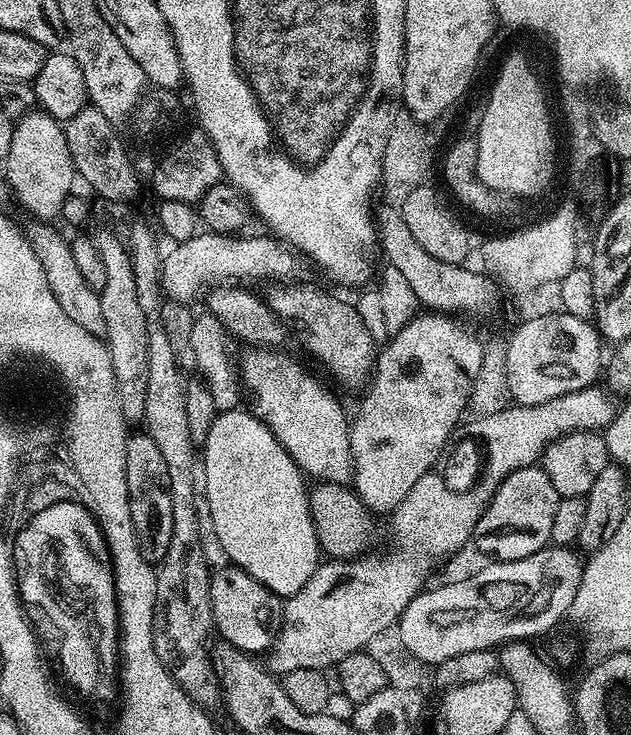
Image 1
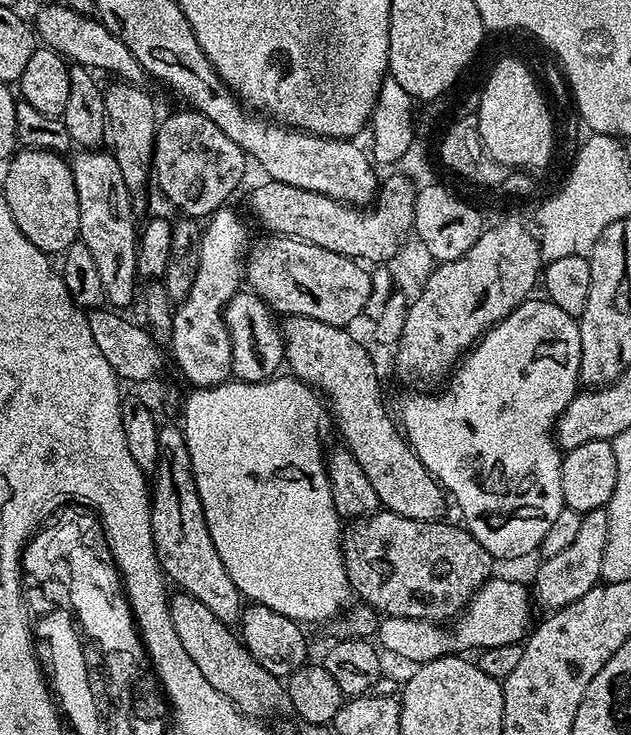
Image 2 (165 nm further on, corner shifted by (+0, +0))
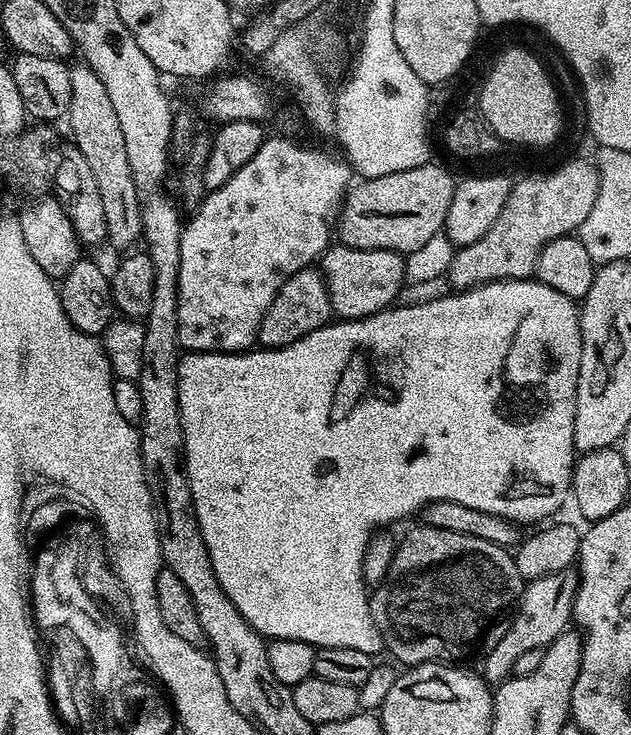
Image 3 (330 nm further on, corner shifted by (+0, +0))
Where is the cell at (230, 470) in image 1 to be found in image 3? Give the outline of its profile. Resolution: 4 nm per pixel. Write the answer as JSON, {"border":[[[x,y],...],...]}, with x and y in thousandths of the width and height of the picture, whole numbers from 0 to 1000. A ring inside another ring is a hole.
{"border":[[[838,378],[838,380],[834,380],[834,381],[777,381],[777,382],[773,382],[773,385],[770,385],[770,386],[758,386],[758,388],[754,388],[754,390],[753,390],[753,392],[739,392],[739,393],[734,393],[734,395],[723,395],[723,396],[718,396],[718,397],[716,397],[716,399],[715,399],[715,400],[716,400],[716,401],[718,401],[718,403],[697,403],[697,404],[694,404],[694,405],[693,405],[693,408],[672,408],[672,410],[669,410],[669,411],[667,411],[667,414],[640,414],[640,415],[637,415],[637,416],[635,416],[635,419],[628,419],[628,418],[629,418],[629,416],[616,416],[616,418],[613,418],[613,419],[610,419],[610,420],[609,420],[609,423],[607,423],[607,424],[594,424],[594,426],[593,426],[593,427],[591,427],[591,429],[590,429],[590,430],[582,430],[582,431],[580,431],[580,433],[574,433],[574,434],[572,434],[572,435],[547,435],[547,434],[544,434],[544,433],[539,433],[539,434],[534,434],[534,435],[532,435],[532,437],[531,437],[531,438],[521,438],[521,439],[518,439],[518,441],[513,441],[513,442],[510,442],[510,445],[509,445],[509,446],[506,446],[506,448],[504,448],[504,449],[498,449],[498,450],[496,450],[496,452],[493,452],[493,453],[491,453],[491,454],[485,454],[485,460],[472,460],[472,465],[460,465],[460,471],[447,471],[447,472],[445,472],[445,473],[422,473],[422,472],[417,472],[417,471],[412,471],[412,472],[407,472],[407,473],[406,473],[406,475],[404,475],[404,476],[395,476],[395,478],[390,478],[390,479],[300,479],[300,480],[296,480],[296,482],[292,482],[292,483],[287,483],[287,487],[285,487],[285,497],[284,497],[284,498],[282,498],[282,552],[284,552],[284,554],[285,554],[285,567],[287,567],[287,569],[288,569],[288,585],[290,585],[290,586],[292,586],[292,634],[293,634],[293,637],[296,637],[296,639],[298,639],[298,654],[300,654],[300,656],[301,656],[301,672],[303,672],[303,673],[304,673],[304,687],[306,687],[306,688],[307,688],[307,694],[309,694],[309,695],[311,695],[311,709],[312,709],[312,710],[314,710],[314,716],[315,716],[315,717],[317,717],[317,720],[319,720],[319,721],[320,721],[320,737],[326,737],[326,748],[328,748],[328,750],[330,750],[330,758],[331,758],[331,759],[333,759],[333,765],[334,765],[334,766],[336,766],[336,769],[338,769],[338,770],[339,770],[339,781],[341,781],[341,782],[342,782],[342,785],[344,785],[344,786],[345,786],[345,792],[347,792],[347,793],[349,793],[349,796],[350,796],[350,797],[352,797],[352,803],[353,803],[353,804],[355,804],[355,805],[357,805],[357,807],[358,807],[358,808],[360,808],[360,810],[361,810],[361,812],[363,812],[363,814],[365,814],[365,819],[371,819],[371,824],[374,824],[374,826],[376,826],[376,827],[377,827],[377,835],[384,835],[384,841],[390,841],[390,846],[391,846],[391,848],[393,848],[393,850],[396,850],[396,852],[398,852],[398,854],[401,854],[401,856],[403,856],[403,859],[406,859],[406,860],[409,860],[409,861],[412,861],[412,864],[414,864],[414,865],[417,865],[417,867],[420,867],[420,868],[423,868],[423,869],[425,869],[425,871],[426,871],[426,872],[433,872],[433,871],[471,871],[471,872],[472,872],[472,873],[485,873],[485,875],[487,875],[487,876],[493,876],[493,878],[496,878],[496,879],[499,879],[499,880],[501,880],[501,882],[534,882],[534,880],[536,880],[536,879],[548,879],[548,880],[550,880],[550,882],[553,882],[553,883],[555,883],[555,884],[574,884],[574,886],[575,886],[575,887],[580,887],[580,879],[583,879],[583,844],[585,844],[585,841],[586,841],[586,839],[588,839],[588,838],[590,838],[590,837],[588,837],[588,835],[586,835],[586,824],[585,824],[585,823],[583,823],[583,822],[582,822],[582,823],[580,823],[580,826],[577,826],[577,827],[571,827],[571,811],[585,811],[585,810],[586,810],[586,805],[585,805],[585,801],[583,801],[583,800],[582,800],[582,799],[580,799],[580,796],[578,796],[578,793],[577,793],[577,782],[575,782],[575,781],[574,781],[574,759],[575,759],[575,758],[577,758],[577,750],[578,750],[578,748],[580,748],[580,743],[582,743],[582,741],[583,741],[583,739],[585,739],[585,737],[586,737],[586,732],[588,732],[588,731],[590,731],[590,728],[591,728],[591,727],[593,727],[593,725],[594,725],[594,724],[597,724],[597,721],[609,721],[609,720],[613,720],[613,718],[615,718],[615,717],[616,717],[616,716],[621,716],[621,714],[615,714],[615,713],[621,713],[621,712],[624,712],[624,710],[626,710],[626,707],[640,707],[640,706],[643,706],[643,705],[645,705],[645,702],[653,702],[653,701],[656,701],[656,699],[658,699],[658,697],[659,697],[659,701],[661,701],[661,698],[664,698],[664,697],[666,697],[666,695],[667,695],[667,694],[669,694],[669,693],[670,693],[670,691],[674,691],[674,688],[677,688],[677,686],[693,686],[693,684],[694,684],[694,683],[700,683],[700,682],[702,682],[702,680],[705,680],[705,682],[707,682],[707,683],[713,683],[713,684],[715,684],[715,686],[731,686],[731,687],[732,687],[732,688],[745,688],[745,690],[746,690],[746,691],[762,691],[762,693],[764,693],[764,695],[765,695],[765,697],[777,697],[777,695],[781,695],[781,694],[802,694],[802,701],[803,701],[803,703],[805,703],[805,706],[807,706],[807,707],[810,707],[810,709],[813,709],[813,710],[816,710],[816,712],[818,712],[818,713],[819,713],[819,714],[824,714],[824,716],[832,716],[832,714],[830,714],[830,713],[843,713],[843,712],[846,712],[846,710],[848,710],[848,707],[862,707],[862,706],[864,706],[864,707],[862,707],[862,709],[867,709],[867,707],[868,707],[868,706],[870,706],[870,705],[875,705],[875,703],[868,703],[868,705],[867,705],[867,702],[875,702],[875,701],[878,701],[878,699],[880,699],[880,697],[881,697],[881,695],[884,695],[884,694],[886,694],[886,691],[887,691],[887,690],[891,690],[891,688],[892,688],[892,686],[894,686],[894,679],[895,679],[895,680],[897,680],[897,682],[899,682],[899,680],[900,680],[900,679],[902,679],[902,675],[903,675],[903,665],[905,665],[905,661],[906,661],[906,638],[908,638],[908,635],[910,635],[910,633],[911,633],[911,630],[913,630],[913,627],[914,627],[914,624],[916,624],[916,616],[914,616],[914,612],[913,612],[913,608],[911,608],[911,607],[910,607],[910,558],[911,558],[911,556],[913,556],[913,537],[914,537],[914,536],[916,536],[916,503],[918,503],[918,502],[919,502],[919,494],[921,494],[921,493],[922,493],[922,454],[921,454],[921,453],[919,453],[919,420],[918,420],[918,418],[916,418],[916,414],[914,414],[914,410],[910,410],[910,408],[905,408],[905,407],[903,407],[903,405],[897,405],[897,400],[884,400],[884,395],[878,395],[878,393],[876,393],[876,392],[873,392],[873,390],[872,390],[872,389],[865,389],[865,388],[864,388],[864,386],[861,386],[861,384],[857,384],[857,381],[851,381],[851,380],[848,380],[848,378]]]}

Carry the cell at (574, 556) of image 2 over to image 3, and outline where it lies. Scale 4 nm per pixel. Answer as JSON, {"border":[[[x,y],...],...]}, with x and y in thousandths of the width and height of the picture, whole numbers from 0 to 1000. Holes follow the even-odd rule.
{"border":[[[906,776],[865,781],[865,786],[832,793],[830,804],[824,808],[824,822],[818,826],[802,863],[789,868],[789,873],[765,894],[764,918],[775,932],[786,933],[807,924],[815,916],[818,899],[827,890],[867,882],[873,871],[884,868],[908,848],[906,826],[914,793],[914,780]]]}

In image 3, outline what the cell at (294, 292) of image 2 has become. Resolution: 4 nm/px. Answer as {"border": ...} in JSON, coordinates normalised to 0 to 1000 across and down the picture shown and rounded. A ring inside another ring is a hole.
{"border":[[[534,331],[513,341],[504,365],[513,373],[528,426],[547,435],[572,435],[594,424],[607,424],[626,410],[621,407],[643,392],[640,348],[618,340],[567,340]]]}

